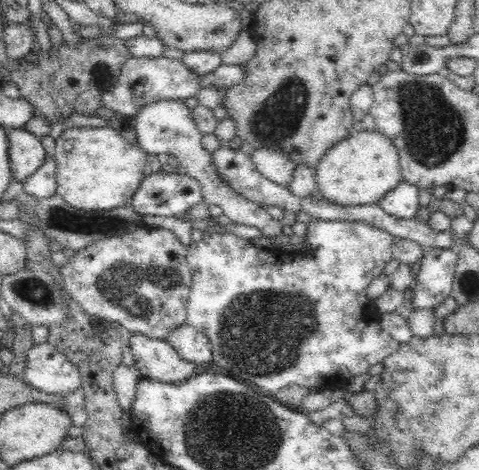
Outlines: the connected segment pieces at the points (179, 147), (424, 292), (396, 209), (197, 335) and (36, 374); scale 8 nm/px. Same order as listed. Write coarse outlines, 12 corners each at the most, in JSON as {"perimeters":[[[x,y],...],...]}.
{"perimeters":[[[158,100],[133,117],[146,154],[177,158],[236,224],[282,235],[256,202],[232,191],[200,143],[191,109]],[[430,248],[414,279],[413,311],[451,296],[456,250]],[[399,182],[379,200],[398,218],[416,216],[419,188]],[[185,323],[165,339],[187,362],[212,360],[206,336]],[[48,342],[28,352],[22,378],[64,397],[79,369]]]}

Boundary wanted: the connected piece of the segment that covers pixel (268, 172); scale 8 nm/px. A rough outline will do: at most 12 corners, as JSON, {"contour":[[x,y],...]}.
{"contour":[[255,149],[262,176],[286,188],[296,163],[274,149]]}

